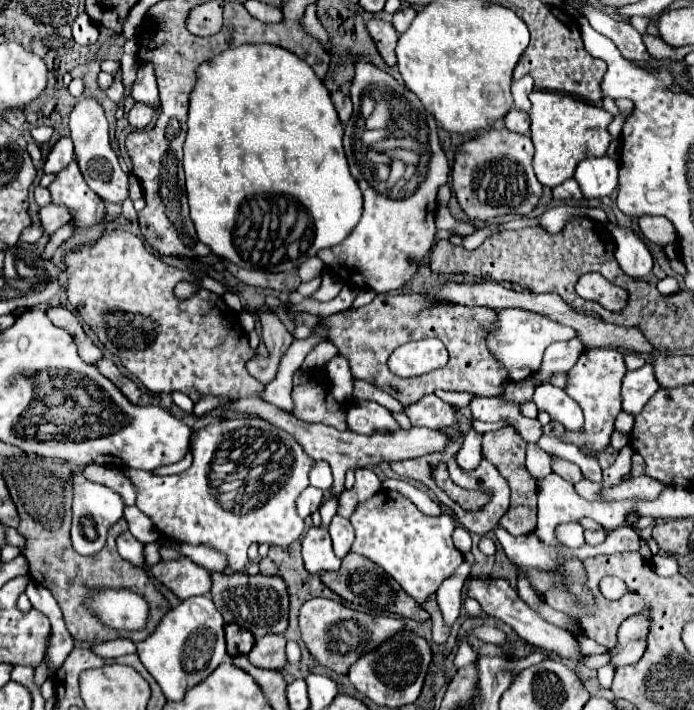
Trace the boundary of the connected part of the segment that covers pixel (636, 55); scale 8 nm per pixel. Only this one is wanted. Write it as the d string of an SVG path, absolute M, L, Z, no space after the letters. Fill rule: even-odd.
M584 6L582 10L584 10L586 18L590 20L590 24L598 32L612 38L614 44L618 46L618 50L622 50L622 54L626 54L626 58L634 58L634 60L640 60L644 64L650 64L652 56L648 54L648 50L646 50L646 46L642 42L642 36L632 28L632 24L618 22L618 20L610 18L608 14L598 12L598 10L590 8L590 6Z

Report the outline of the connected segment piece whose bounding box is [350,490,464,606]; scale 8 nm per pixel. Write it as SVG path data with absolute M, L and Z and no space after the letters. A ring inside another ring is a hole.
M380 490L374 498L360 502L350 516L356 530L352 552L366 556L388 572L416 602L424 606L438 586L464 562L464 554L452 544L454 520L450 516L430 518L416 504L394 490Z

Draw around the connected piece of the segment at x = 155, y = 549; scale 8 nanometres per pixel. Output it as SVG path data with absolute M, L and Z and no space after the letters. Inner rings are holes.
M156 541L144 546L144 559L151 565L155 565L161 561L159 549L162 546L162 542Z

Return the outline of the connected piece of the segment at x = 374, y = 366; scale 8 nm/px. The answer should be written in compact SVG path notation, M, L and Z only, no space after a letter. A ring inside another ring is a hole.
M378 294L370 304L332 314L322 322L330 326L330 340L336 344L338 352L350 360L354 378L366 380L378 390L388 392L402 402L402 406L412 406L422 396L432 394L438 388L470 392L476 396L498 396L510 382L508 370L498 362L486 344L486 336L492 332L490 328L498 322L496 312L490 308L434 302L426 294ZM420 338L440 338L450 354L448 364L442 370L424 374L422 378L394 376L386 366L392 350Z

